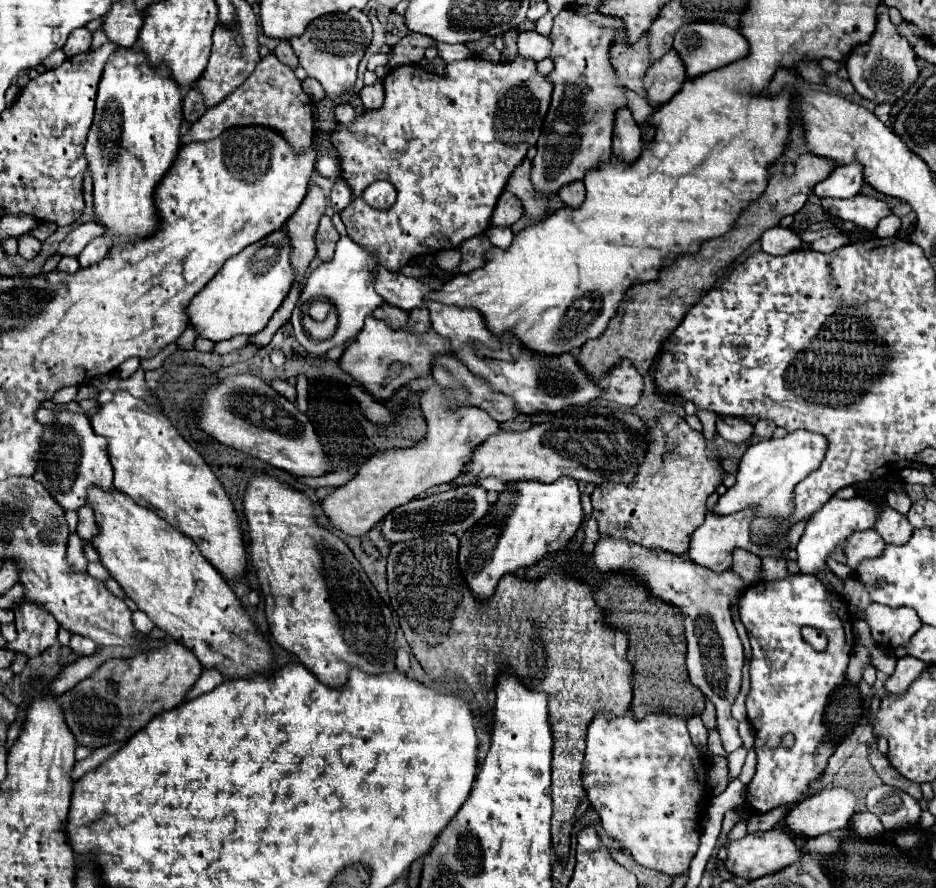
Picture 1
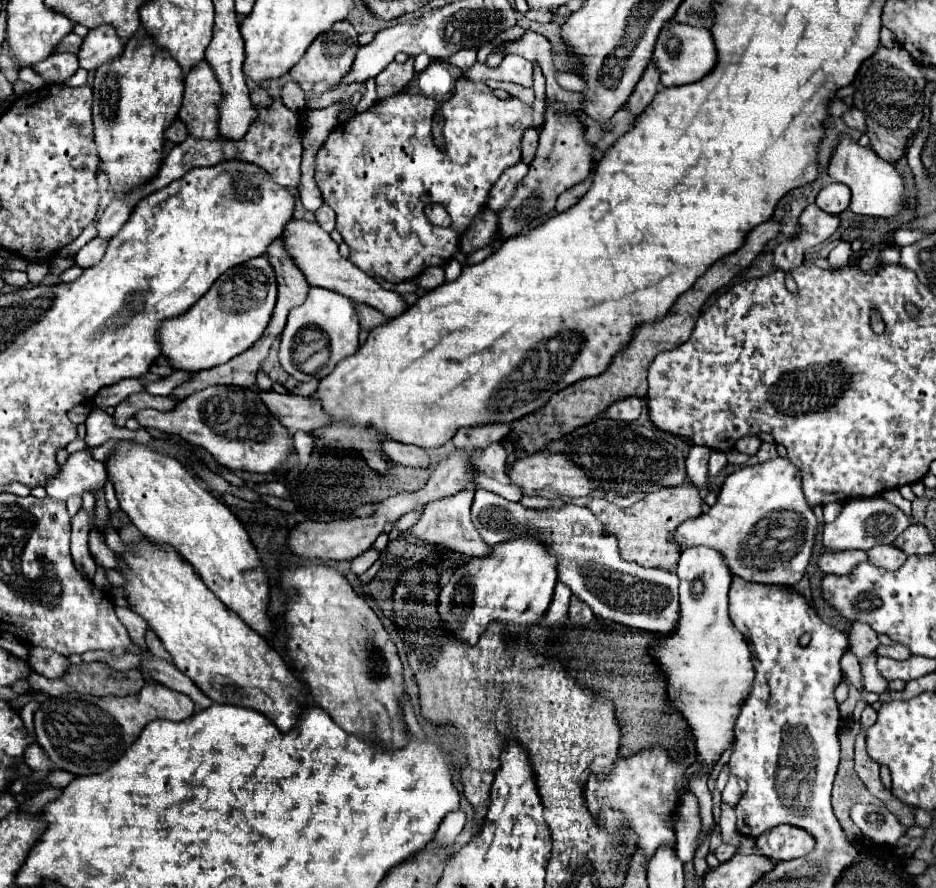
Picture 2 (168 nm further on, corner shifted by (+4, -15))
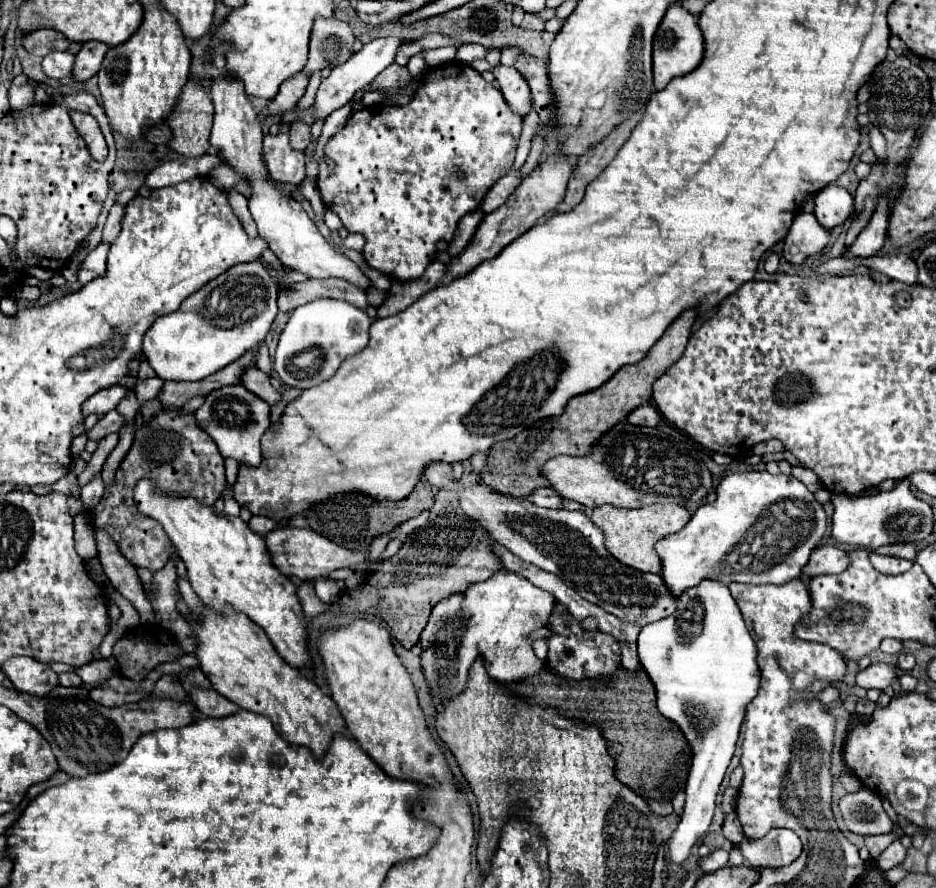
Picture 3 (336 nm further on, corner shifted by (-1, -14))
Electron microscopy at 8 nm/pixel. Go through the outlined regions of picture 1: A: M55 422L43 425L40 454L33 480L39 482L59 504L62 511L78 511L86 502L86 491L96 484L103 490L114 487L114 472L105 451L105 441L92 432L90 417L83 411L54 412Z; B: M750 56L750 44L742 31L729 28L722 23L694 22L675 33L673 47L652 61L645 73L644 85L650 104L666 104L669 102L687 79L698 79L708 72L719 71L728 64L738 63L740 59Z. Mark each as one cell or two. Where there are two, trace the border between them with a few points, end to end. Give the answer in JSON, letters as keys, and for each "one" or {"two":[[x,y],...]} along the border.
{"A":"one","B":{"two":[[672,48],[674,47],[678,51],[685,65],[688,78]]}}

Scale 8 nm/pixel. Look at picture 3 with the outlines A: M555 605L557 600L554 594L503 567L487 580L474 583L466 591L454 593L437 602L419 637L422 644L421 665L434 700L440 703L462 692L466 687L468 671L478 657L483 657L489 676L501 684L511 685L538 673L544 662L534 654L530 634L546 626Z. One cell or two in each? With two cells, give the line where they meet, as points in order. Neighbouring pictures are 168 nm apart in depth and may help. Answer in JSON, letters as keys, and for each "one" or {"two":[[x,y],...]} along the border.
{"A":"one"}

